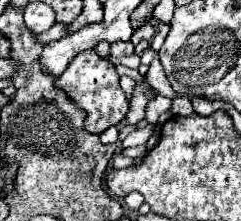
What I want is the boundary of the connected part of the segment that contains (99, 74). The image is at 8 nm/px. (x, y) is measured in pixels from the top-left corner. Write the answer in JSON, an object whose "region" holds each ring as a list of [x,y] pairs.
{"region":[[[82,51],[82,55],[76,55],[74,63],[70,63],[70,67],[64,71],[62,77],[58,77],[58,81],[54,81],[54,87],[64,91],[68,99],[72,99],[76,103],[78,109],[82,109],[86,113],[84,117],[84,129],[90,133],[104,133],[108,127],[118,125],[126,113],[128,113],[128,99],[118,83],[118,73],[114,69],[114,65],[106,59],[102,59],[96,51]]]}

